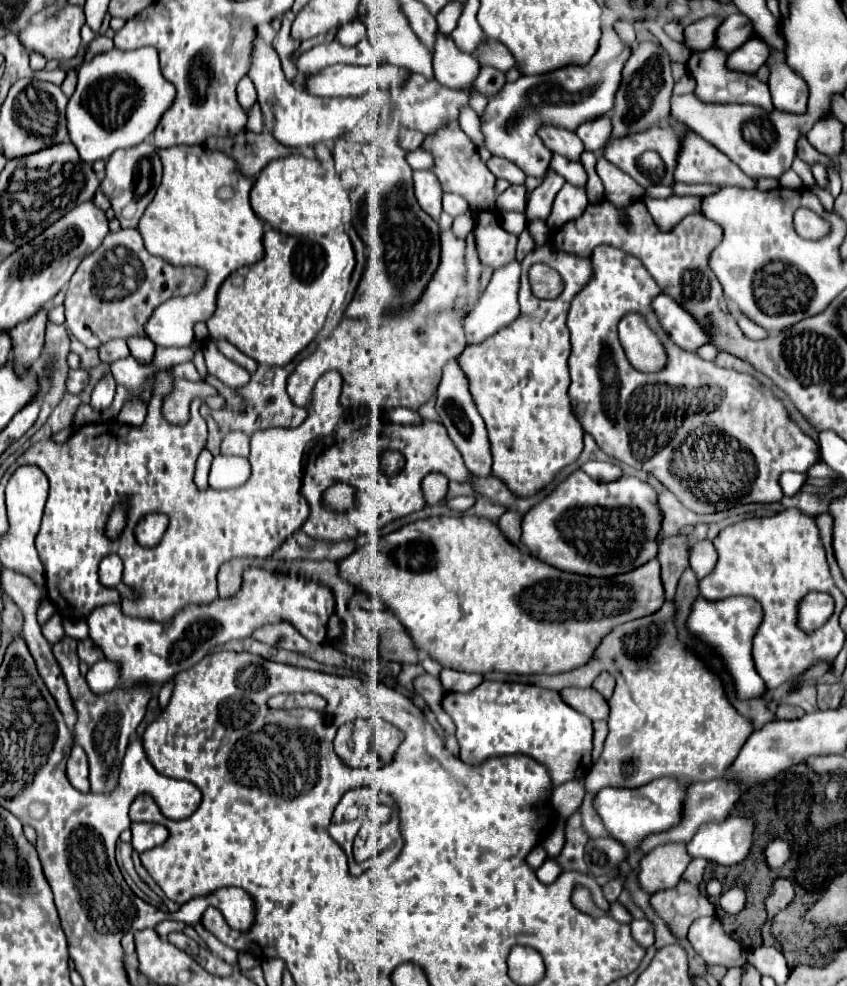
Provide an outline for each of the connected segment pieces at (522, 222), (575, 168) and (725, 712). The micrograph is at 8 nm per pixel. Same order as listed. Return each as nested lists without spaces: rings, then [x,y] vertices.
[[[502,212],[500,214],[500,224],[502,224],[504,230],[518,236],[526,228],[526,216],[522,212]]]
[[[554,154],[552,162],[550,162],[550,168],[554,168],[558,174],[562,174],[566,178],[566,182],[572,182],[576,186],[586,186],[586,182],[588,182],[588,174],[586,174],[582,162],[568,160],[560,154]]]
[[[666,602],[658,612],[614,628],[598,646],[594,660],[588,662],[586,666],[578,670],[570,670],[566,674],[558,674],[558,676],[556,674],[532,676],[534,686],[540,686],[540,688],[544,686],[548,690],[562,690],[568,686],[580,688],[580,682],[584,682],[588,676],[592,680],[600,672],[608,672],[616,680],[616,690],[614,690],[614,696],[610,698],[608,725],[605,720],[593,722],[593,765],[602,752],[602,746],[604,746],[604,752],[598,764],[586,776],[588,792],[596,794],[606,786],[638,788],[660,776],[680,778],[688,782],[688,786],[696,782],[720,778],[736,760],[740,748],[744,746],[744,740],[748,740],[748,736],[754,732],[754,722],[738,714],[736,708],[730,704],[720,676],[712,672],[706,662],[702,662],[690,648],[686,648],[678,640],[674,622],[676,622],[676,606],[674,602]]]

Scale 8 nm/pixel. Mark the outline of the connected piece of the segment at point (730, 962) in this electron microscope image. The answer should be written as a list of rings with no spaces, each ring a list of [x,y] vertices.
[[[698,918],[690,926],[690,944],[708,964],[742,967],[748,951],[722,928],[718,918]]]

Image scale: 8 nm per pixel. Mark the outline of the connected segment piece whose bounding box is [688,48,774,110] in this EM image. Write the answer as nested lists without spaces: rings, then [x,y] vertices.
[[[710,48],[704,52],[692,52],[688,60],[688,72],[696,78],[696,90],[694,94],[704,102],[736,102],[736,104],[754,104],[762,106],[766,110],[772,110],[772,98],[768,92],[768,86],[760,82],[754,74],[742,74],[734,72],[726,66],[728,54],[720,48]]]

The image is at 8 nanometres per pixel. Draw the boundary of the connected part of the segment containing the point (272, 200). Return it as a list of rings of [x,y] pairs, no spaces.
[[[290,154],[272,160],[256,178],[250,190],[250,204],[258,218],[284,234],[326,234],[342,224],[340,204],[342,184],[336,174],[328,174],[316,158]]]

